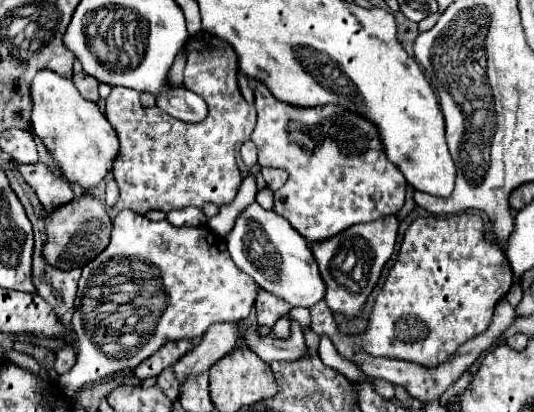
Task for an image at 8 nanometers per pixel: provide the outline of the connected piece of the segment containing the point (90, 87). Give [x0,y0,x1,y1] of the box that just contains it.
[72,59,100,101]

